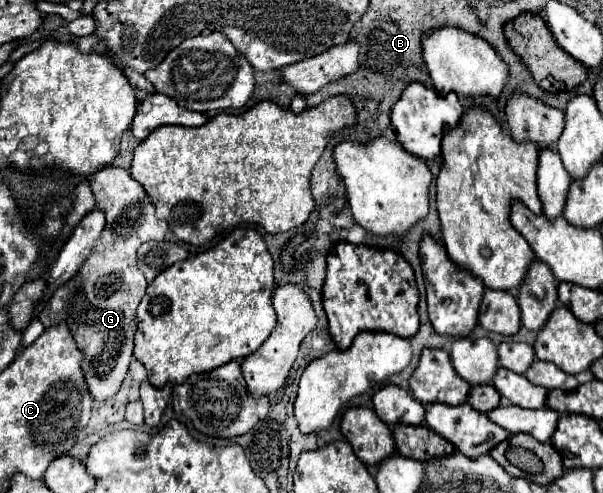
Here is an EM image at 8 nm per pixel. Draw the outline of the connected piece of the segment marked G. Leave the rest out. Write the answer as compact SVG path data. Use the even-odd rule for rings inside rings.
M105 166L97 170L91 180L91 190L97 206L105 210L105 232L77 276L53 292L39 320L43 326L67 320L75 342L85 354L83 372L89 392L97 400L105 400L117 394L133 356L133 336L137 332L135 310L147 288L145 276L137 268L137 248L149 240L165 240L169 226L165 220L157 220L155 206L145 188L125 168Z

